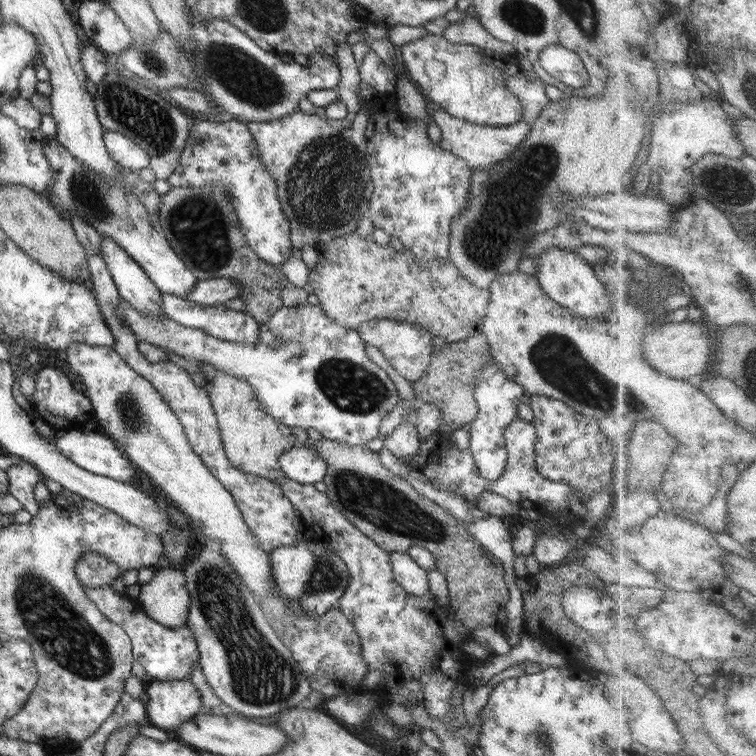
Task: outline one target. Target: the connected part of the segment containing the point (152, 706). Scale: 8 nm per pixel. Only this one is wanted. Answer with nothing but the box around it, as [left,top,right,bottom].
[145,680,202,733]

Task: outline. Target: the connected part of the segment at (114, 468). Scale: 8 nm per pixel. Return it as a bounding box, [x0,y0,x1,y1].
[54,428,136,484]

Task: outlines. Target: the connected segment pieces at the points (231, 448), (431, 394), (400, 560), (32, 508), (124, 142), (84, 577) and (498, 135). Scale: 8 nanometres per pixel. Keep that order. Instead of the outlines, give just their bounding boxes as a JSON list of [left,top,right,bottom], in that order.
[[198,362,296,481],[412,332,491,429],[389,551,429,597],[5,458,45,517],[103,131,150,172],[76,551,122,588],[430,107,530,170]]

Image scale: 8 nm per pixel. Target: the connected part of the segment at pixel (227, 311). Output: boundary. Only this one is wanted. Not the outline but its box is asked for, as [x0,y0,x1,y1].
[161,293,262,344]

